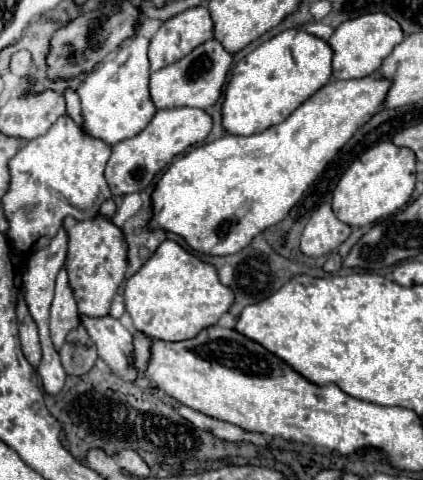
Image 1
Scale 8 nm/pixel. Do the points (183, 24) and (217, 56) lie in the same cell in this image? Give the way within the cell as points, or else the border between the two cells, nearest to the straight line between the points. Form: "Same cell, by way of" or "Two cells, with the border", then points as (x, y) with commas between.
Two cells, with the border (151, 71), (158, 71), (166, 66), (170, 66), (170, 64), (174, 64), (174, 62), (178, 62), (178, 60), (188, 56), (194, 48), (214, 37)

